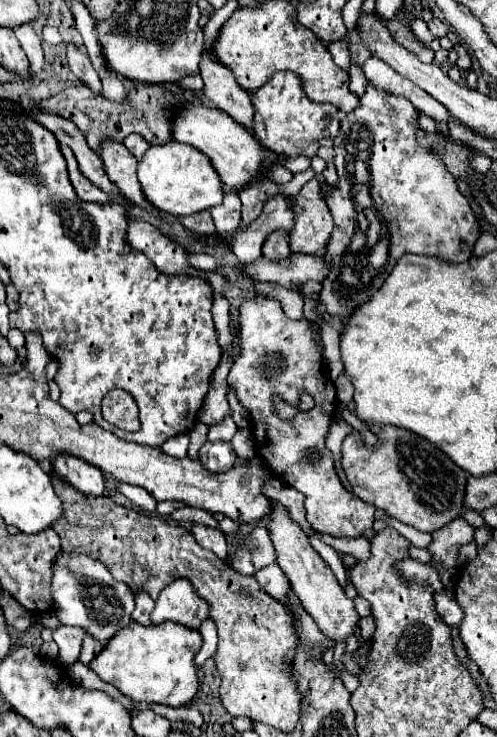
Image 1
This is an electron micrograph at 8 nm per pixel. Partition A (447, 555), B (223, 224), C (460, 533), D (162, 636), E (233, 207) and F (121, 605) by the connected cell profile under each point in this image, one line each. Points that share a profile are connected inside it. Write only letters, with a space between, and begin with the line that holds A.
A C
B E
D
F

